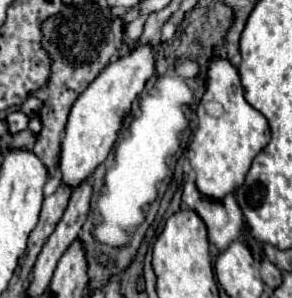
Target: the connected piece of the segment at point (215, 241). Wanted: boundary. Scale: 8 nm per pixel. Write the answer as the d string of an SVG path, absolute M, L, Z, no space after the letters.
M186 181L182 203L200 215L200 219L206 223L208 239L218 251L224 251L232 241L238 239L244 227L244 217L232 195L224 197L222 201L212 201L198 193L194 181Z

